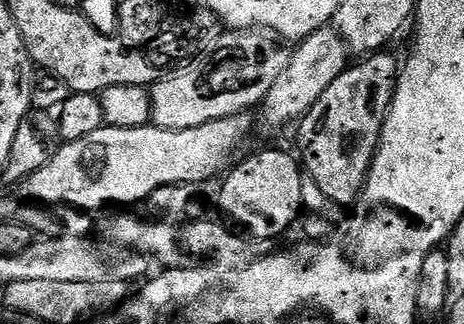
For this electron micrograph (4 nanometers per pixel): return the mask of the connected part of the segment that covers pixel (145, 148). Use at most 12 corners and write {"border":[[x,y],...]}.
{"border":[[249,112],[195,129],[103,127],[20,189],[43,205],[134,207],[221,174]]}

